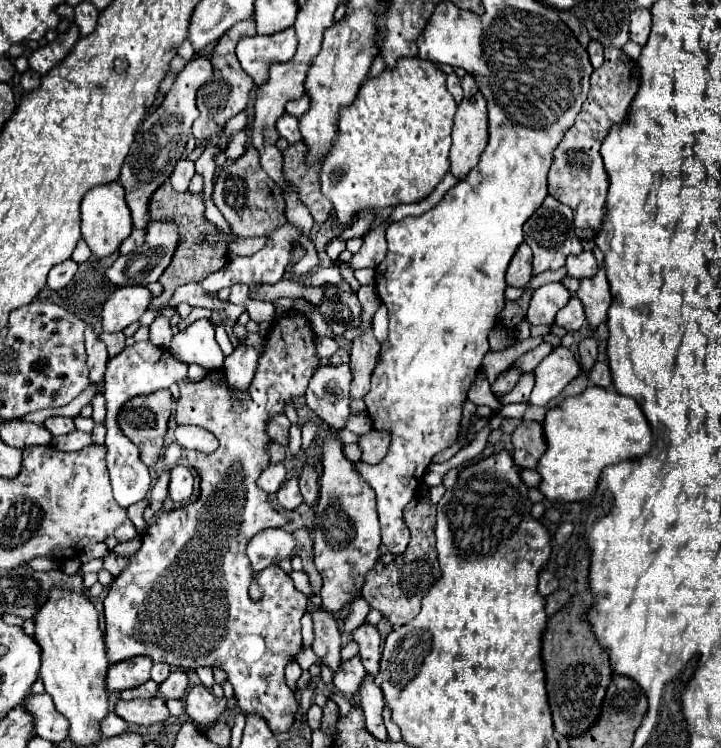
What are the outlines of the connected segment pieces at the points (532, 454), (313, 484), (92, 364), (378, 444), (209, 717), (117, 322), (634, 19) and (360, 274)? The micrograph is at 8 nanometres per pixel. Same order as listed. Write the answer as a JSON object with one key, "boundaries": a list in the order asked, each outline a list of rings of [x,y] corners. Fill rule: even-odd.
{"boundaries":[[[[523,421],[513,433],[513,457],[515,463],[527,469],[535,469],[539,457],[545,453],[545,435],[543,427],[537,421]]],[[[305,467],[301,471],[301,477],[299,477],[299,487],[301,487],[301,493],[303,493],[303,501],[307,505],[315,505],[315,501],[319,499],[319,475],[313,467]]],[[[87,325],[85,329],[85,349],[87,349],[87,367],[89,367],[89,377],[91,381],[101,381],[105,375],[105,365],[107,365],[107,347],[99,337],[95,335],[93,327]]],[[[373,429],[373,431],[365,433],[359,441],[359,445],[363,449],[363,461],[369,465],[379,463],[387,455],[389,443],[391,443],[391,435],[387,431]]],[[[195,685],[185,697],[185,711],[191,721],[201,727],[201,731],[209,731],[209,727],[213,727],[223,717],[225,707],[219,707],[219,701],[207,687]]],[[[143,285],[117,289],[103,305],[103,331],[123,331],[127,325],[139,321],[139,317],[151,305],[151,293]]],[[[635,9],[631,13],[631,41],[637,45],[645,45],[651,33],[651,13],[649,9]]],[[[372,268],[357,269],[354,272],[361,285],[373,285],[375,283],[375,274],[376,271]]]]}

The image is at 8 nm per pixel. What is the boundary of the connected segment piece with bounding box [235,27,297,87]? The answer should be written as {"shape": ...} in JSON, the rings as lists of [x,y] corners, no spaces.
{"shape":[[[289,27],[275,35],[253,35],[237,43],[235,53],[243,71],[255,81],[257,87],[265,85],[269,79],[271,63],[285,63],[297,51],[295,29]]]}

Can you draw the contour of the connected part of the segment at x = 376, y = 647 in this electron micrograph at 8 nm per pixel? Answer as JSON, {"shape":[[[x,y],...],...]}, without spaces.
{"shape":[[[363,623],[359,629],[353,631],[353,639],[359,645],[359,655],[365,665],[365,671],[371,675],[377,675],[379,673],[379,659],[381,659],[379,629],[371,623]]]}

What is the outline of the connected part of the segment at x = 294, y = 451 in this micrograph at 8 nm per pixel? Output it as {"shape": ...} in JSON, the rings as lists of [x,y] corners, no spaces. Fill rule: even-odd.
{"shape":[[[293,425],[291,427],[291,441],[289,441],[289,451],[291,455],[299,455],[299,449],[301,449],[301,429],[299,425]]]}

